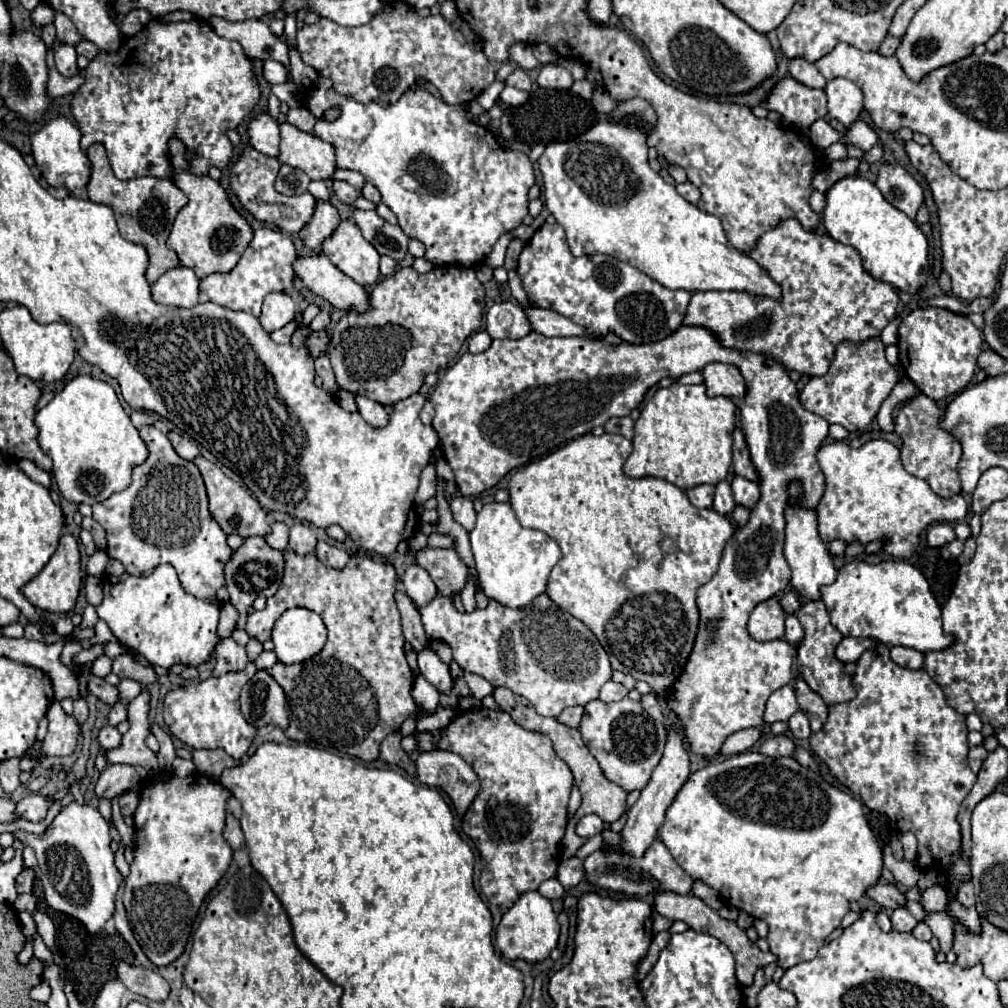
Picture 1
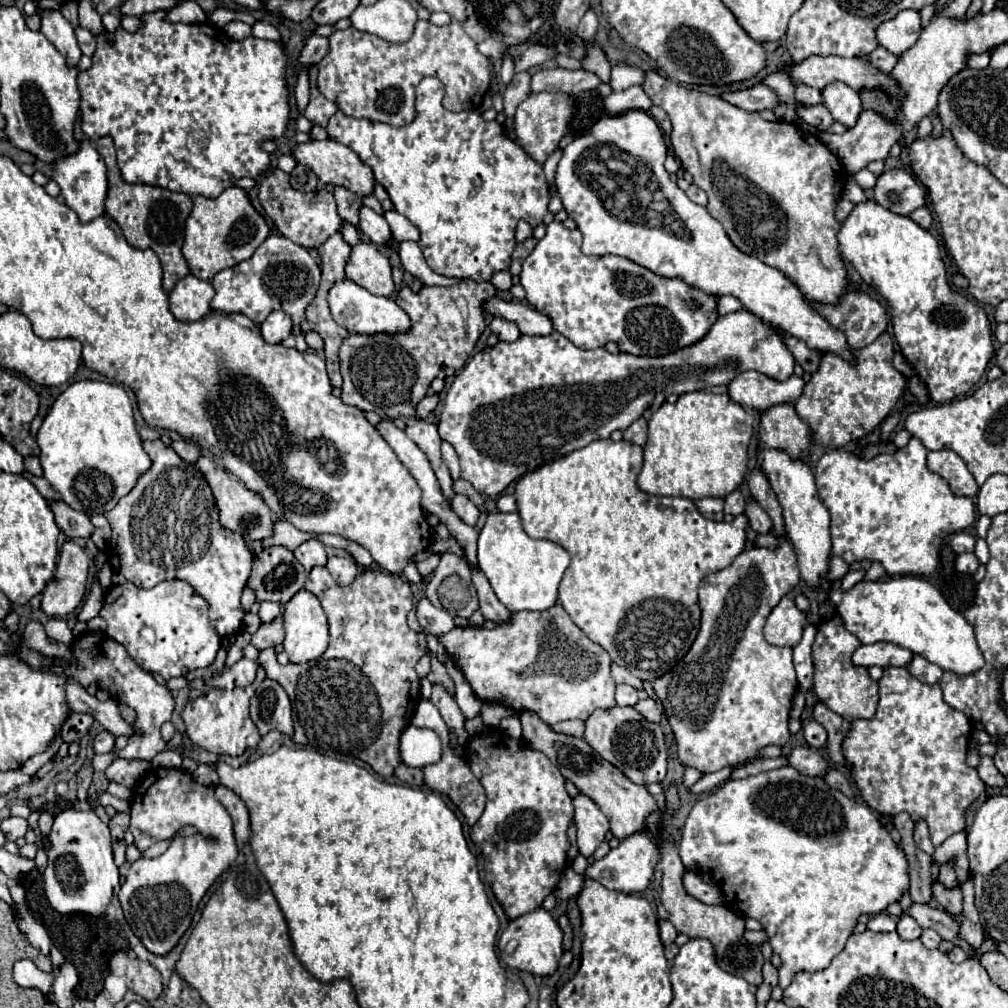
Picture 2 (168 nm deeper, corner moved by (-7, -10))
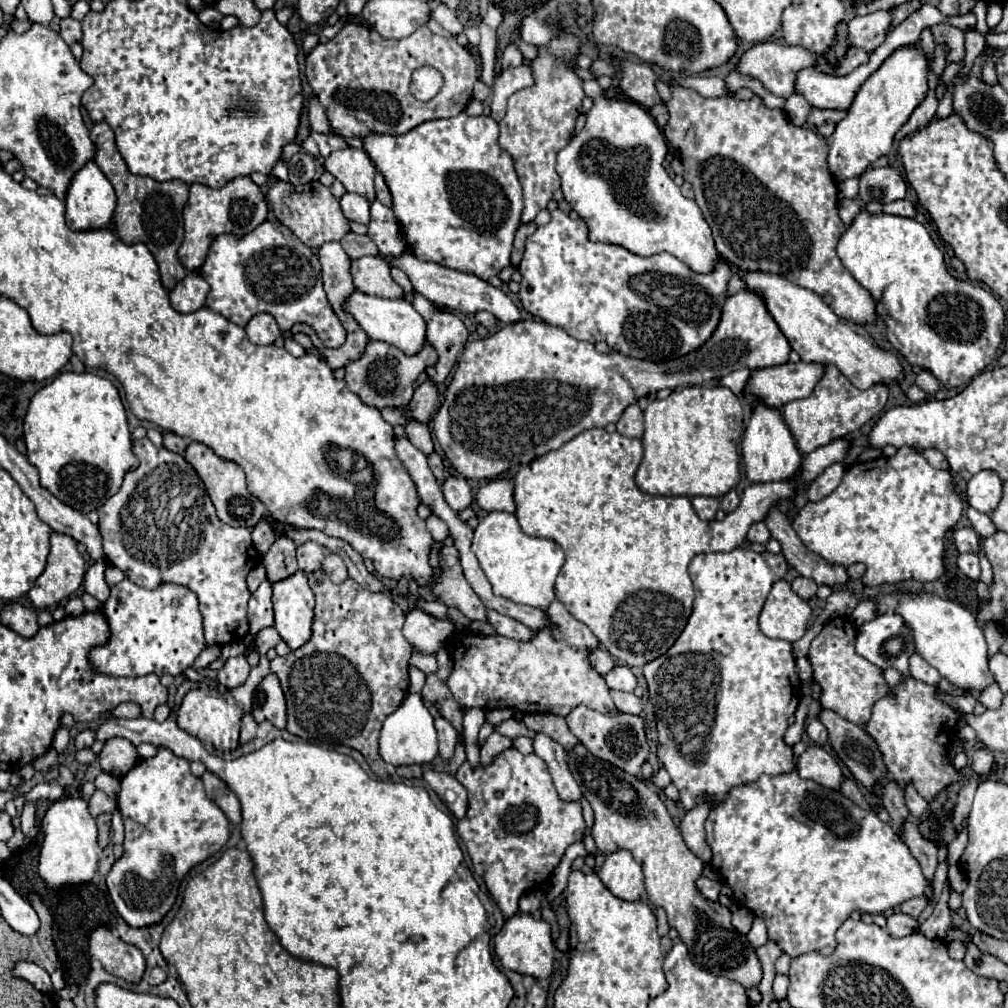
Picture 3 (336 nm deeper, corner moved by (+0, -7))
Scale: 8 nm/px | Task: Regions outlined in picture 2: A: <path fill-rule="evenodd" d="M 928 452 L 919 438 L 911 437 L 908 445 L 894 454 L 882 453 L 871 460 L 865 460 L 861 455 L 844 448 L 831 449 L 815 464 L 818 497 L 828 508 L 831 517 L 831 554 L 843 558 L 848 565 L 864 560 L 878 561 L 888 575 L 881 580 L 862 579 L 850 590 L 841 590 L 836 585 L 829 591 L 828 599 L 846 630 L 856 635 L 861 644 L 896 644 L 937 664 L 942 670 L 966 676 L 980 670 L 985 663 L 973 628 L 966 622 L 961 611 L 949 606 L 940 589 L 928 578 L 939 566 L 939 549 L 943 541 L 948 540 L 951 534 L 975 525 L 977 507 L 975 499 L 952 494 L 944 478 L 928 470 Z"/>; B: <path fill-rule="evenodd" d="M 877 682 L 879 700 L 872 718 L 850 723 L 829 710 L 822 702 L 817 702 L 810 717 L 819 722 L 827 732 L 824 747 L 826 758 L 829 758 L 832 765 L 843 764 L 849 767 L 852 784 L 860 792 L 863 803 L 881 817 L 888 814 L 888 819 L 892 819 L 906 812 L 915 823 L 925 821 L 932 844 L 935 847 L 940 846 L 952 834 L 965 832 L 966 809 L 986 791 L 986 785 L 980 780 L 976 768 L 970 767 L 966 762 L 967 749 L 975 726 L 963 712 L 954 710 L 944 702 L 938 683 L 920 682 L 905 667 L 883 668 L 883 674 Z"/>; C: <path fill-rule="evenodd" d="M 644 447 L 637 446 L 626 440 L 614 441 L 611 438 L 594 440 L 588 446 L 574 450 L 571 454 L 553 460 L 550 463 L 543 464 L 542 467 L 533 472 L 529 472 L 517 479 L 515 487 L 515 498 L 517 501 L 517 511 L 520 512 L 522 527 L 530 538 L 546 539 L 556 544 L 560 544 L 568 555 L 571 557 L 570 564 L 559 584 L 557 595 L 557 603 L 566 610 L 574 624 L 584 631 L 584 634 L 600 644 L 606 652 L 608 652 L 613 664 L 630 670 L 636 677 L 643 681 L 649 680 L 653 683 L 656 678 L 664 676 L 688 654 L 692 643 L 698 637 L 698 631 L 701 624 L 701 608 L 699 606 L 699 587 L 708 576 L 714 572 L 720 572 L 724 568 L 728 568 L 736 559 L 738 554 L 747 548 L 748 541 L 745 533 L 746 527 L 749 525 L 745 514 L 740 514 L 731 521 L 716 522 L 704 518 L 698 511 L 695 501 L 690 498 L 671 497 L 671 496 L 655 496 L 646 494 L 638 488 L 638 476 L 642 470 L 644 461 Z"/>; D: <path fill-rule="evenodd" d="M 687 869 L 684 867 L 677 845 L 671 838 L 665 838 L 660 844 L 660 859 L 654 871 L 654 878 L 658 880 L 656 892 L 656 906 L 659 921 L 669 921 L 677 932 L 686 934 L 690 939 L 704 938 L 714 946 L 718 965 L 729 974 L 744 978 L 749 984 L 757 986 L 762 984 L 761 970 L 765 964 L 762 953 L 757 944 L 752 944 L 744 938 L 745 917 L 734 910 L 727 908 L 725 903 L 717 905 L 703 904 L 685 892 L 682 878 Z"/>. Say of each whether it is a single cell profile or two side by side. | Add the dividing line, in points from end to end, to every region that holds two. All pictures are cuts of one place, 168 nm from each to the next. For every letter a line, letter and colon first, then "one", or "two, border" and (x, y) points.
A: two, border (888, 576), (910, 574), (927, 578)
B: two, border (851, 723), (840, 745), (841, 753), (847, 764)
C: one
D: one

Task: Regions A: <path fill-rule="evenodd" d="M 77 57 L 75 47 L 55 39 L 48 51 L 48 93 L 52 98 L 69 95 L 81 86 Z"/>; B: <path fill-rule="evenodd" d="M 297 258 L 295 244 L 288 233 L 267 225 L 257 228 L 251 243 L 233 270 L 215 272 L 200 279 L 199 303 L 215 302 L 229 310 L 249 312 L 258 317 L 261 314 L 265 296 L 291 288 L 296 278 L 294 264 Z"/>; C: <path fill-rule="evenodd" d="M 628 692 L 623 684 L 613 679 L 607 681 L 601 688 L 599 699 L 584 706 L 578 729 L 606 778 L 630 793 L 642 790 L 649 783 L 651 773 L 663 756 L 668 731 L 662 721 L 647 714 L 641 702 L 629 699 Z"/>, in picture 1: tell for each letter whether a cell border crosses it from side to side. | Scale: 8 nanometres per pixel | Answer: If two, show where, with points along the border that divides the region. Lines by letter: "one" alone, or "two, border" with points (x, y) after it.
A: two, border (51, 50), (54, 67), (58, 71), (63, 75), (77, 75)
B: one
C: two, border (626, 697), (613, 701), (602, 701), (599, 699)

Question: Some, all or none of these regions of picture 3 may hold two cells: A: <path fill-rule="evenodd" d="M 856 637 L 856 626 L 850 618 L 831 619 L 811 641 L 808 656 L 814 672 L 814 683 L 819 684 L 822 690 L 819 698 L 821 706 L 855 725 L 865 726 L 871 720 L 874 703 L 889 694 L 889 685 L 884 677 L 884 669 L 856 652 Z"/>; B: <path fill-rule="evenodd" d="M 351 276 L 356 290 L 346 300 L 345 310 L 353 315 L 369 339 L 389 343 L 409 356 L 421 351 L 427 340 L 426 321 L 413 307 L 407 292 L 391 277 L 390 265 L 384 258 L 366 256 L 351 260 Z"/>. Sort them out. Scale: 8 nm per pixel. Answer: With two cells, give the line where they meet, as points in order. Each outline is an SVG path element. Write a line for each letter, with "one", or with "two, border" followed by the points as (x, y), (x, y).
A: one
B: two, border (356, 290), (384, 298), (408, 298)

